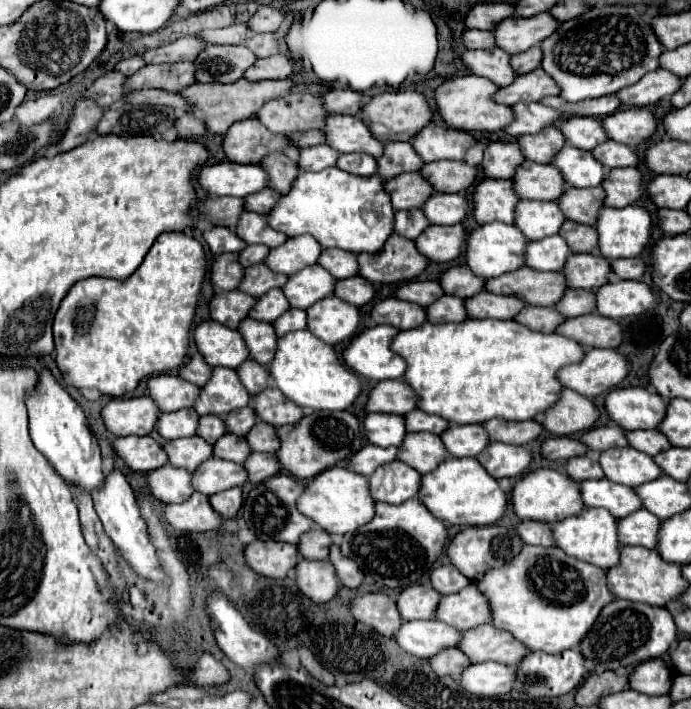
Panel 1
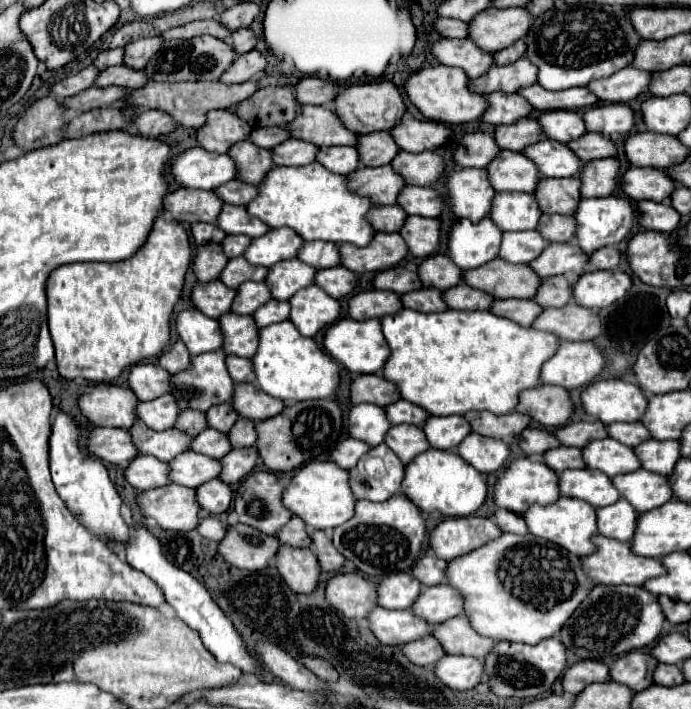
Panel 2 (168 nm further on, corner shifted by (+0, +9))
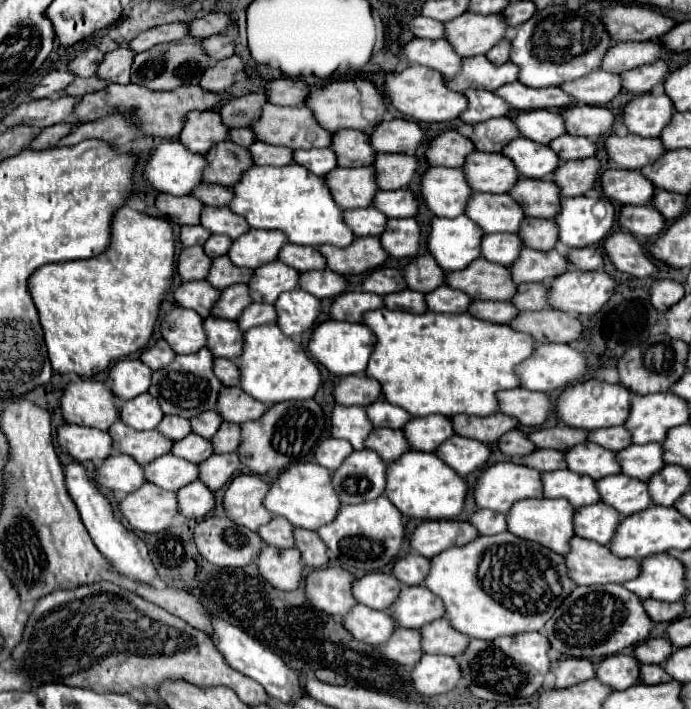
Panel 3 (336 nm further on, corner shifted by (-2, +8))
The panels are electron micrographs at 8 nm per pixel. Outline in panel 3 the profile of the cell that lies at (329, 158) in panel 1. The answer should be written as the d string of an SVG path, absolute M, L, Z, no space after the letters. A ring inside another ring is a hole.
M253 142L249 146L249 154L253 158L253 162L257 166L287 166L291 164L291 148L283 148L283 146L271 146L265 142Z

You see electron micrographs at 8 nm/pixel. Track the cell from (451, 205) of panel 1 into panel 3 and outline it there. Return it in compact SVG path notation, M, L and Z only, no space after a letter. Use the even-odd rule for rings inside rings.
M409 190L375 192L371 206L383 212L387 218L409 218L417 214L417 202Z

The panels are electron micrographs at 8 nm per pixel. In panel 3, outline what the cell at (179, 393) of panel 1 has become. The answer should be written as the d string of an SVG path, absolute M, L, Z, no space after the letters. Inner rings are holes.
M123 358L109 370L109 388L121 400L131 400L151 386L151 368L137 358Z

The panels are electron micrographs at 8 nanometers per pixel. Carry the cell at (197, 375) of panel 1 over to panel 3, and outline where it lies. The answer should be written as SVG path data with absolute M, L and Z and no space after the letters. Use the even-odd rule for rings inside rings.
M157 340L151 348L147 348L141 354L141 362L145 362L151 370L159 370L159 368L167 366L167 362L171 362L171 358L175 358L175 352L163 340Z

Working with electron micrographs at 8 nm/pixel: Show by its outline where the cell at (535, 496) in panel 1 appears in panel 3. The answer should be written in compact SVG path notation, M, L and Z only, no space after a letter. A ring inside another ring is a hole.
M497 462L481 470L473 498L477 508L505 514L513 502L523 498L541 498L541 474L515 462Z

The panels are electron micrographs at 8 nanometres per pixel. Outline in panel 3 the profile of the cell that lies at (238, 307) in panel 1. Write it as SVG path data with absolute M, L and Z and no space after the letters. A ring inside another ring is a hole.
M191 280L191 282L183 282L179 288L173 290L173 298L177 302L177 306L181 308L191 308L197 314L201 314L203 318L209 316L211 306L215 304L215 300L219 298L219 290L211 288L207 280Z

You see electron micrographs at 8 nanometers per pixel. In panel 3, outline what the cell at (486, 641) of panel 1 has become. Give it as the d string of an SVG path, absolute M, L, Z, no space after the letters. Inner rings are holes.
M443 618L425 624L421 630L421 648L425 654L445 654L445 656L459 656L463 646L467 646L465 634L451 630Z

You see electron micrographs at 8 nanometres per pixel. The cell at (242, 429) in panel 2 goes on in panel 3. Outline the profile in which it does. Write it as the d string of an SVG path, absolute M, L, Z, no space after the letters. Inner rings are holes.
M223 422L219 426L219 432L211 438L211 444L215 454L235 452L239 448L239 426L231 422Z

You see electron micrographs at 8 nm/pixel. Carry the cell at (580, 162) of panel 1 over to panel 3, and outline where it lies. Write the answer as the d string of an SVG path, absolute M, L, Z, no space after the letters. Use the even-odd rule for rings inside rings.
M523 136L509 142L501 150L501 154L511 158L519 176L525 176L525 178L543 178L547 174L553 174L553 170L559 164L557 154L549 146L531 142Z

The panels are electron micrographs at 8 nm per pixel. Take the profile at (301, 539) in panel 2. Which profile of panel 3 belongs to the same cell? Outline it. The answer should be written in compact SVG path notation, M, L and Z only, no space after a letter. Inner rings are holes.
M275 516L271 522L263 524L257 534L263 538L265 544L275 546L275 548L293 548L295 540L293 540L293 526L285 520Z

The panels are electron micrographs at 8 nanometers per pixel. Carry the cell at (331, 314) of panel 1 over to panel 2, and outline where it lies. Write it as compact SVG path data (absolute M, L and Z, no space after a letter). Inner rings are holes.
M309 285L309 287L301 289L301 291L297 291L289 299L289 303L291 303L291 317L289 319L293 321L293 325L299 329L299 333L303 337L315 337L319 331L331 327L341 315L341 303L337 299L333 299L329 293L325 293L317 285Z

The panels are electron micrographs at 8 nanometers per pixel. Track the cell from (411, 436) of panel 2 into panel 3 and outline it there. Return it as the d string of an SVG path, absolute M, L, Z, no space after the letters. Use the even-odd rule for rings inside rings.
M373 428L365 440L365 448L377 452L381 456L381 460L385 460L389 464L389 462L395 462L403 452L407 452L409 444L401 430Z

